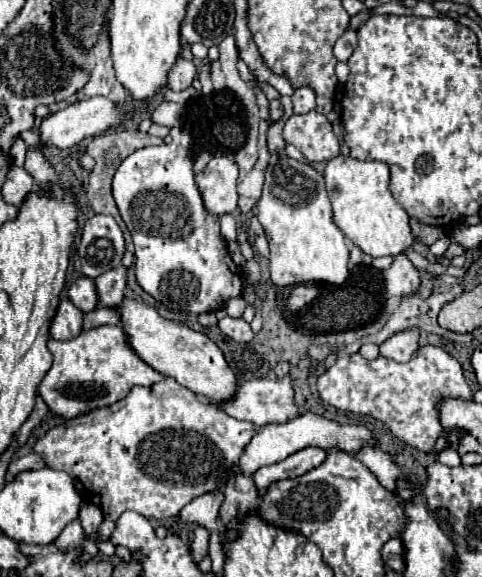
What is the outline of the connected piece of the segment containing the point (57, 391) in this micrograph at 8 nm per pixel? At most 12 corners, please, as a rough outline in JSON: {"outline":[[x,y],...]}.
{"outline":[[121,326],[47,342],[39,386],[67,420],[113,406],[163,376]]}

